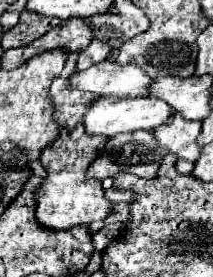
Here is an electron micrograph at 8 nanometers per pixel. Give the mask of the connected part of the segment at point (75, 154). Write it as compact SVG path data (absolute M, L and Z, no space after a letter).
M82 123L76 125L72 133L60 131L58 141L48 145L40 153L40 163L46 169L46 177L38 187L36 199L36 221L50 231L66 231L74 225L90 225L94 221L104 221L112 211L110 203L104 199L104 189L100 181L84 181L84 173L88 165L94 161L96 151L104 147L108 137L102 135L88 135L84 133Z

